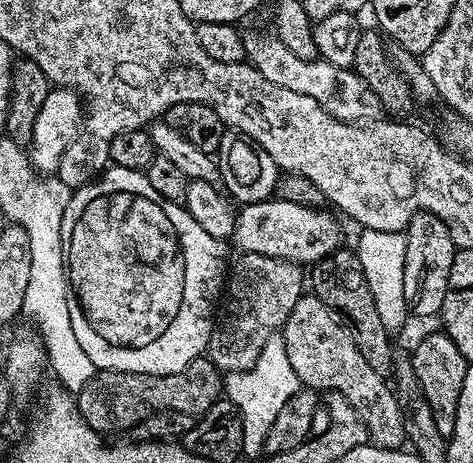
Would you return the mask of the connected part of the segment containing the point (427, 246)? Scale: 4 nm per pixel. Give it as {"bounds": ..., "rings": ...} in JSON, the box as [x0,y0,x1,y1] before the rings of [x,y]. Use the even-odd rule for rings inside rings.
{"bounds":[403,213,455,318],"rings":[[[419,213],[409,221],[403,233],[407,240],[407,256],[403,260],[403,296],[414,315],[421,318],[440,315],[455,253],[451,232],[439,216]]]}

